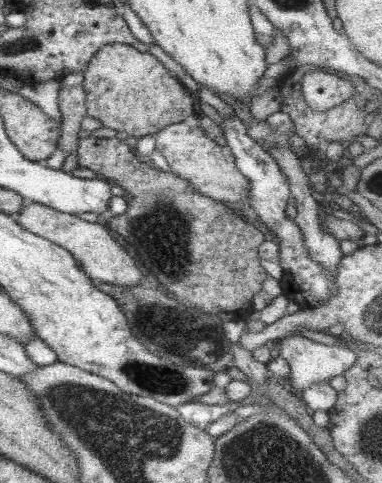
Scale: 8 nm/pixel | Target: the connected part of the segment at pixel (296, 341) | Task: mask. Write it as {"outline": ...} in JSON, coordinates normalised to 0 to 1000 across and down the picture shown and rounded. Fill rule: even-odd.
{"outline":[[[764,692],[733,702],[728,733],[757,754],[757,778],[743,791],[754,803],[796,807],[830,791],[848,791],[861,783],[890,778],[929,747],[935,725],[921,718],[885,718],[877,714],[848,714]]]}

